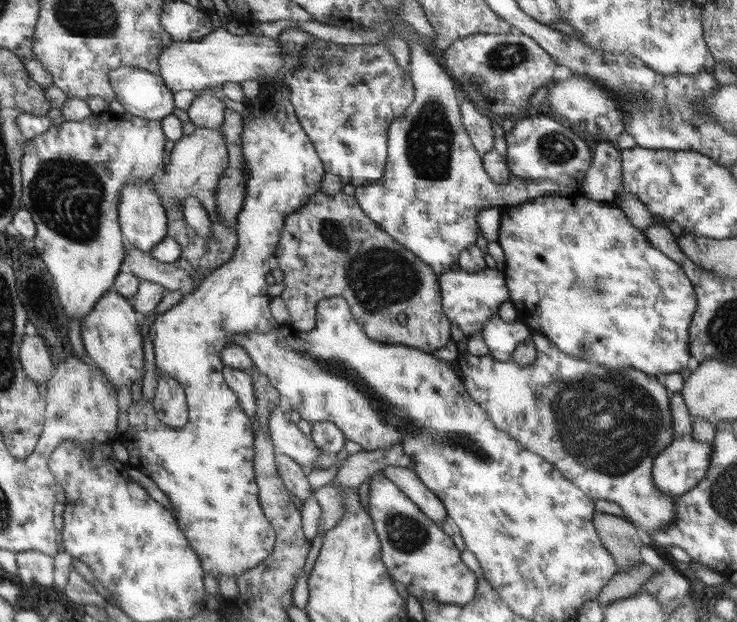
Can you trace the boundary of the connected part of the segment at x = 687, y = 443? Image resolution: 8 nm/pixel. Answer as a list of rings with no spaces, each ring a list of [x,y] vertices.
[[[692,433],[684,434],[674,439],[664,451],[653,460],[653,481],[658,490],[668,496],[677,497],[686,494],[708,475],[710,459],[712,459],[713,444],[701,443],[692,438]]]

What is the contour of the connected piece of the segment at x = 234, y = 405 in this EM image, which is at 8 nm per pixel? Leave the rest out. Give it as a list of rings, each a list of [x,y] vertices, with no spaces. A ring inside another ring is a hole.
[[[273,80],[270,83],[261,84],[258,96],[252,98],[252,100],[245,98],[243,102],[249,112],[248,115],[244,115],[244,130],[242,130],[242,142],[240,142],[240,147],[242,147],[242,154],[246,163],[247,183],[245,184],[244,206],[242,206],[241,213],[237,216],[237,223],[235,224],[238,239],[237,250],[234,251],[232,258],[228,262],[225,262],[221,267],[214,269],[209,275],[207,274],[205,277],[201,278],[196,290],[191,294],[184,295],[179,303],[172,306],[169,310],[166,310],[163,315],[152,318],[147,328],[147,333],[154,345],[154,358],[156,360],[155,364],[157,370],[161,370],[163,374],[172,377],[174,380],[178,380],[185,387],[185,396],[188,398],[189,422],[182,428],[170,428],[170,425],[167,425],[158,416],[154,399],[144,400],[138,394],[135,396],[133,403],[129,406],[127,411],[129,427],[125,433],[117,437],[119,441],[127,447],[129,459],[126,464],[130,465],[132,468],[136,468],[136,470],[141,470],[142,474],[150,477],[156,483],[156,486],[167,494],[171,508],[175,508],[173,510],[173,515],[177,517],[177,524],[184,530],[185,536],[190,541],[190,547],[194,549],[194,553],[198,553],[198,557],[201,558],[202,564],[206,570],[206,575],[210,574],[210,576],[214,578],[224,575],[234,579],[240,575],[244,575],[246,571],[250,571],[250,568],[254,568],[257,564],[260,564],[262,560],[265,560],[272,553],[272,549],[274,549],[277,543],[274,527],[263,513],[257,495],[259,488],[257,487],[256,481],[256,466],[253,464],[253,456],[256,454],[256,437],[253,433],[253,423],[252,420],[250,420],[250,416],[241,407],[237,393],[226,384],[221,351],[224,350],[226,346],[230,346],[229,340],[234,334],[265,333],[279,327],[280,323],[273,318],[269,307],[269,300],[271,297],[268,295],[269,285],[266,283],[266,274],[277,265],[275,259],[277,244],[280,242],[282,231],[285,228],[286,215],[299,211],[309,203],[312,196],[321,188],[323,177],[326,175],[324,162],[321,160],[316,146],[313,145],[310,137],[302,128],[301,121],[294,112],[294,107],[290,104],[290,87],[288,87],[288,85],[282,86],[282,84],[278,84],[278,82],[274,82]]]

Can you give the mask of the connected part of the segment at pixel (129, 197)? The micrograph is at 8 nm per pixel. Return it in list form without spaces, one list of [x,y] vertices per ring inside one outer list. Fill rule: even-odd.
[[[152,181],[137,182],[126,186],[126,196],[122,196],[122,232],[126,232],[126,240],[142,252],[150,253],[158,243],[168,236],[168,216],[166,206],[162,205],[162,196],[158,196],[157,188],[152,188]]]

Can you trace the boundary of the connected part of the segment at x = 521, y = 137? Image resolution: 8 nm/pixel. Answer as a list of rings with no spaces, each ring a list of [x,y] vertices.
[[[525,116],[514,122],[514,128],[506,132],[506,143],[509,172],[528,180],[548,179],[577,186],[584,181],[586,172],[591,167],[590,160],[593,160],[590,146],[580,136],[548,116]]]

